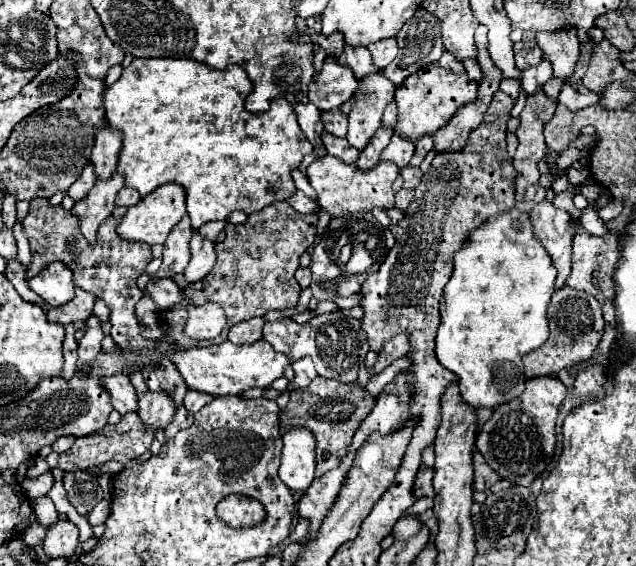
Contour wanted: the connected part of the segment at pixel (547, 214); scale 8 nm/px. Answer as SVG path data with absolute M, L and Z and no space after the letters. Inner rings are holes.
M543 200L533 206L531 220L535 226L537 240L543 242L549 256L553 258L553 264L557 268L557 280L555 288L565 286L565 280L571 272L571 242L573 242L573 230L569 226L569 212L559 210L553 206L553 202Z

